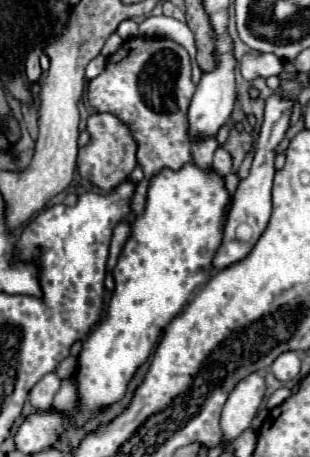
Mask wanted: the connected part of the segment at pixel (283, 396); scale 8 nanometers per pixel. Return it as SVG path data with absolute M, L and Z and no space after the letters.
M281 387L281 389L277 389L271 397L269 397L267 401L267 408L269 410L281 405L287 398L291 395L291 391L287 389L287 387Z

